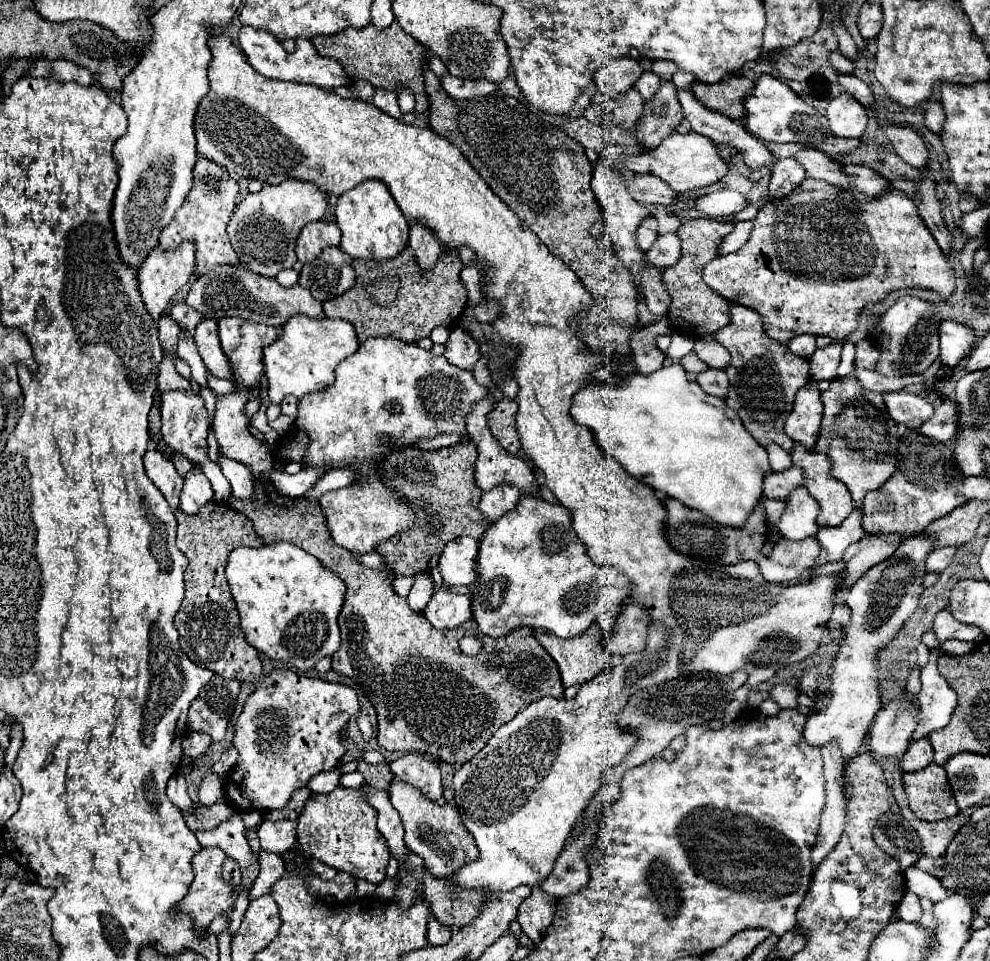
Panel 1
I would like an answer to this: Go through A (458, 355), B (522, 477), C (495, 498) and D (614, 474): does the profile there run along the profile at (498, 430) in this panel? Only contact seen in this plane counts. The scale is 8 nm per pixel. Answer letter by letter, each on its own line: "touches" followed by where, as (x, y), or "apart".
A: apart
B: touches (494, 437)
C: apart
D: touches (516, 424)

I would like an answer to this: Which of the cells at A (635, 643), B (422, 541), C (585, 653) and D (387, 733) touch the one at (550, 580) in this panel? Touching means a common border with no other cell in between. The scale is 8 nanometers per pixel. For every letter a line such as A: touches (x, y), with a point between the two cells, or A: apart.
A: touches (612, 616)
B: touches (484, 531)
C: touches (564, 638)
D: touches (513, 630)

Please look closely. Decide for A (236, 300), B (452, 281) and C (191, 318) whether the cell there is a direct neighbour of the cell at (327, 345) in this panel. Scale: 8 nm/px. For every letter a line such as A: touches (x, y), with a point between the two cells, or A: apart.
A: touches (302, 314)
B: touches (348, 322)
C: apart

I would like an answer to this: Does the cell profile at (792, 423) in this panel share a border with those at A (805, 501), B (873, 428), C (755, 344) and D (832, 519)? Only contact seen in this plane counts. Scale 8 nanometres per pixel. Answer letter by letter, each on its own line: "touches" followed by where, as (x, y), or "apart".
A: apart
B: touches (820, 421)
C: touches (790, 412)
D: touches (803, 445)

